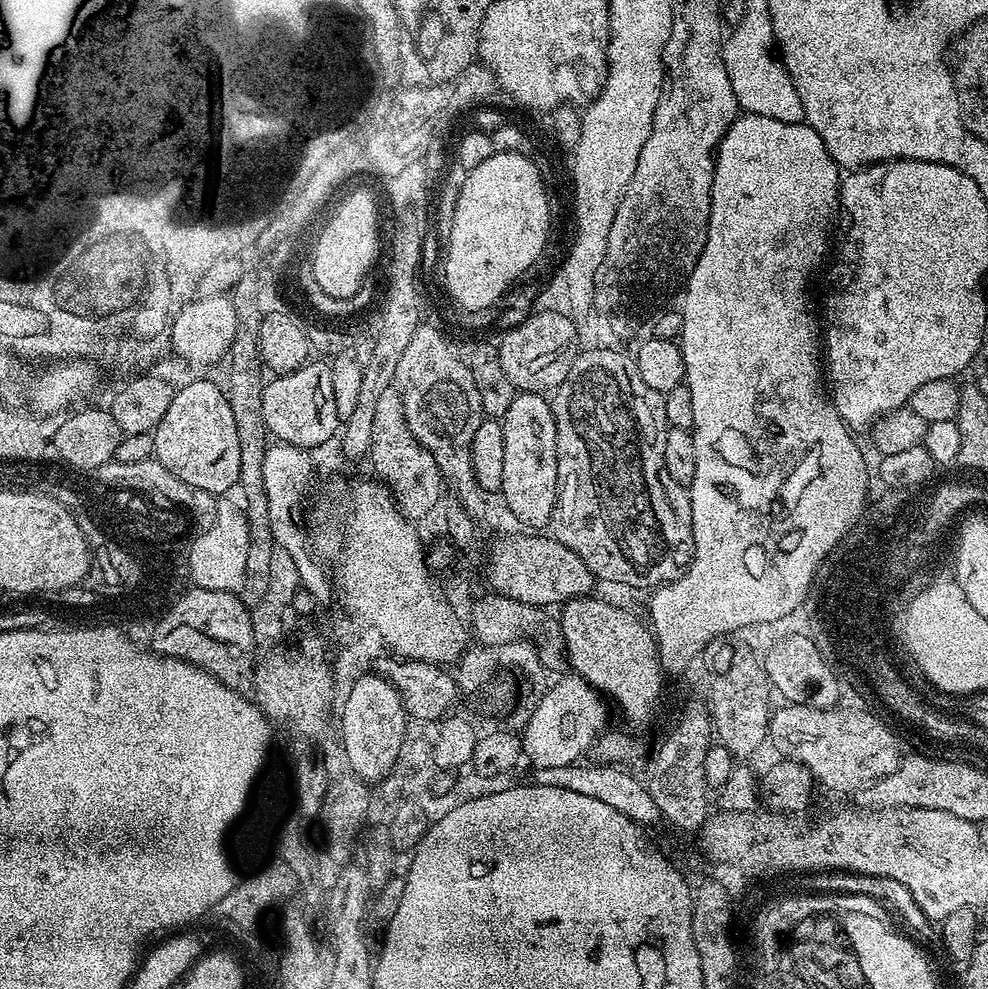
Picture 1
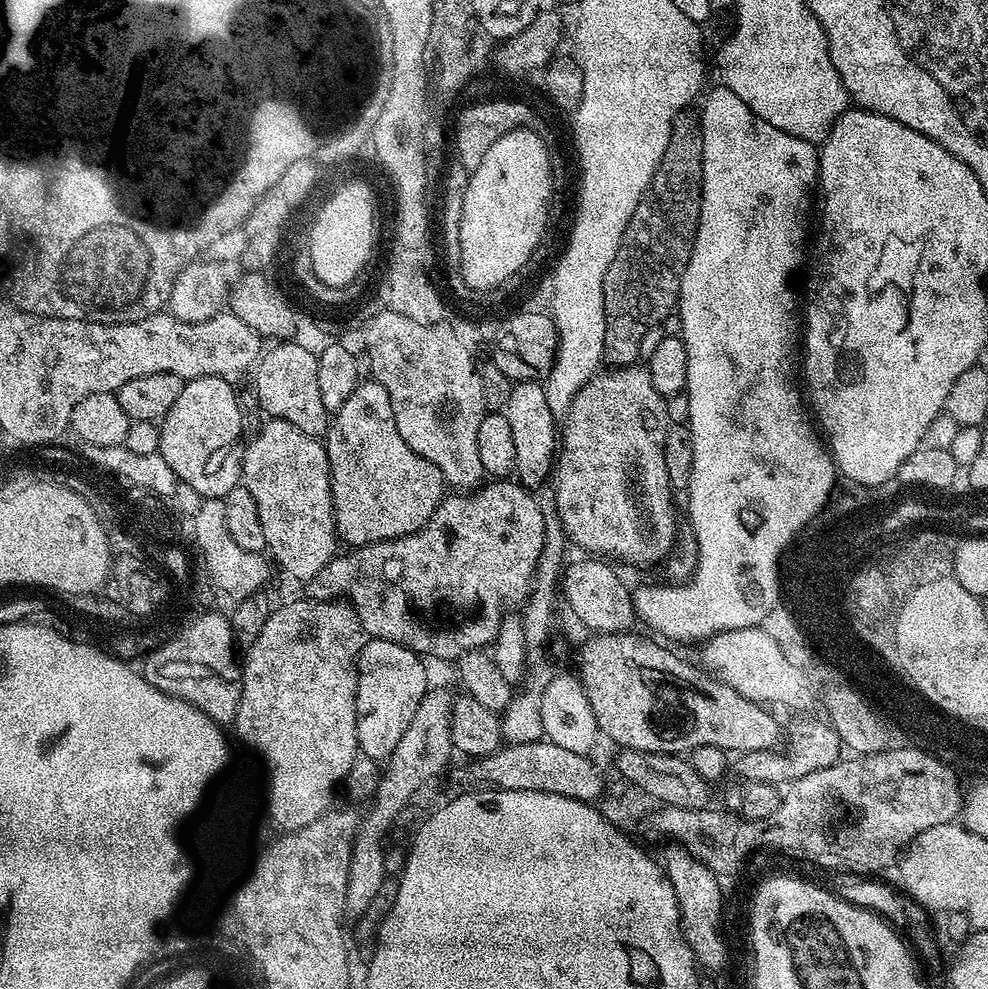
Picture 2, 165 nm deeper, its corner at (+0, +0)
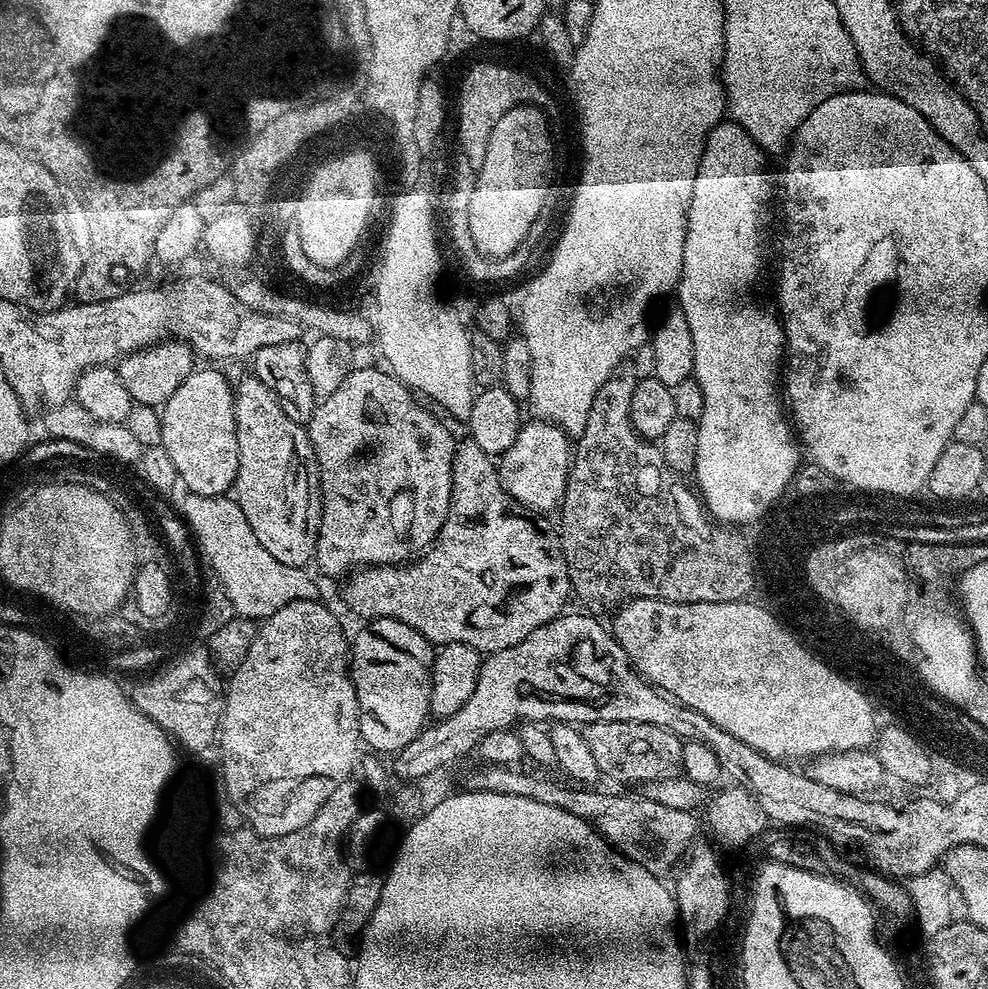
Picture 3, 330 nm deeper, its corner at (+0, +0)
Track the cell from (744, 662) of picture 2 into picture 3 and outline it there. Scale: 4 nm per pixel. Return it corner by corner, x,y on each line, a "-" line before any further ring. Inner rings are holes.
654,598
629,600
615,609
610,631
628,655
628,662
648,681
681,704
698,710
775,762
796,762
823,752
846,752
864,748
871,741
872,717
867,705
844,680
836,680
828,668
808,660
764,612
744,608
742,598
734,602
670,602

